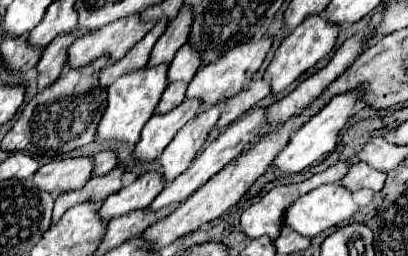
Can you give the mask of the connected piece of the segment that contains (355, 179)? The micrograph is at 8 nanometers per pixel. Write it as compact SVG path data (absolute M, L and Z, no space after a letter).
M354 162L350 172L344 176L342 186L352 188L352 190L360 190L360 188L372 188L372 190L382 190L386 182L386 172L378 172L374 168L370 168L368 164L362 162Z

